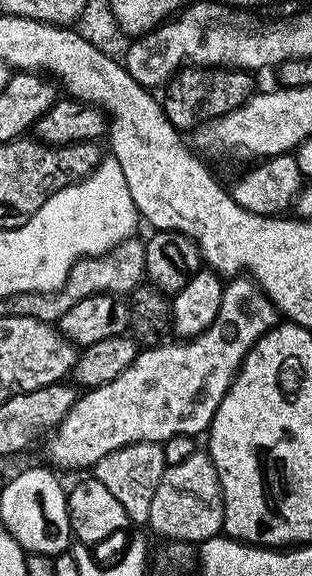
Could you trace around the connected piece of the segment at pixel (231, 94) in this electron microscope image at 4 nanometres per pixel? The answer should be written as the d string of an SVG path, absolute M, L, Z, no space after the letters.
M185 66L175 71L162 87L163 111L176 130L194 132L207 122L217 120L248 102L257 90L255 78L256 75L250 70L237 70L229 66Z

